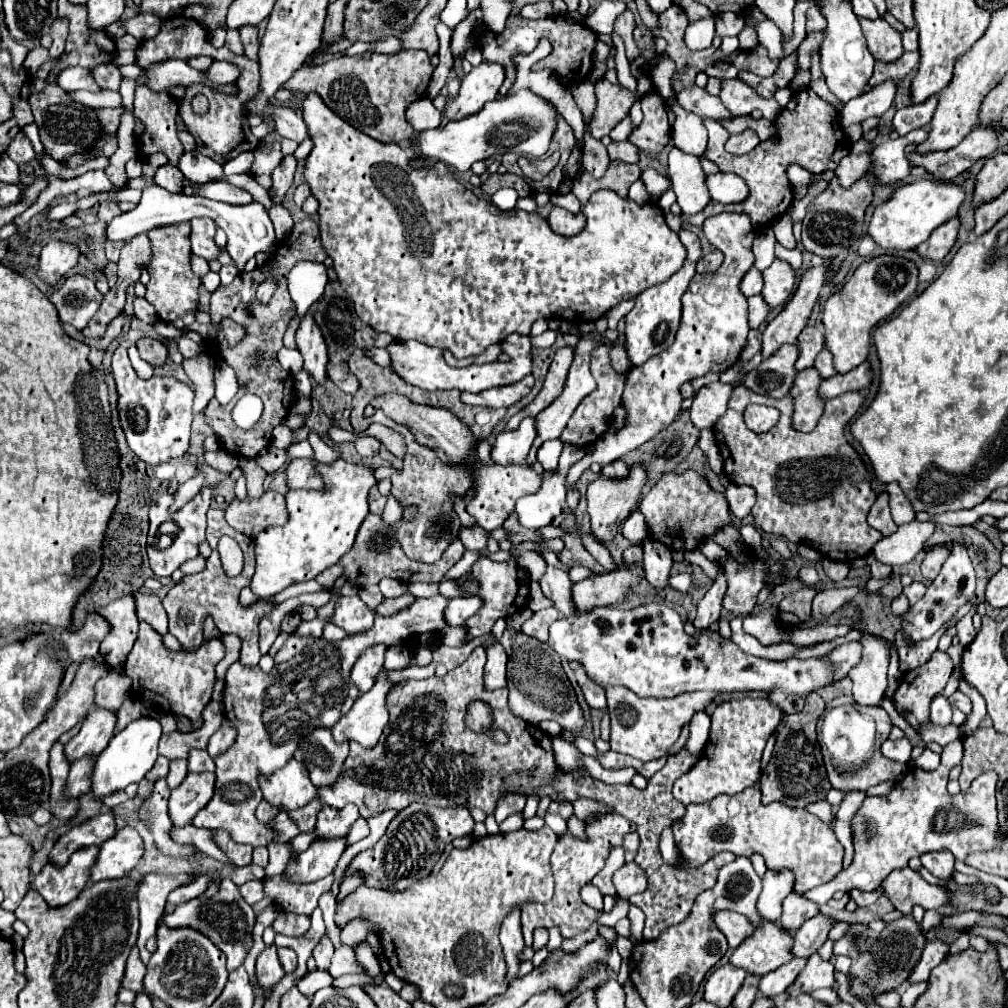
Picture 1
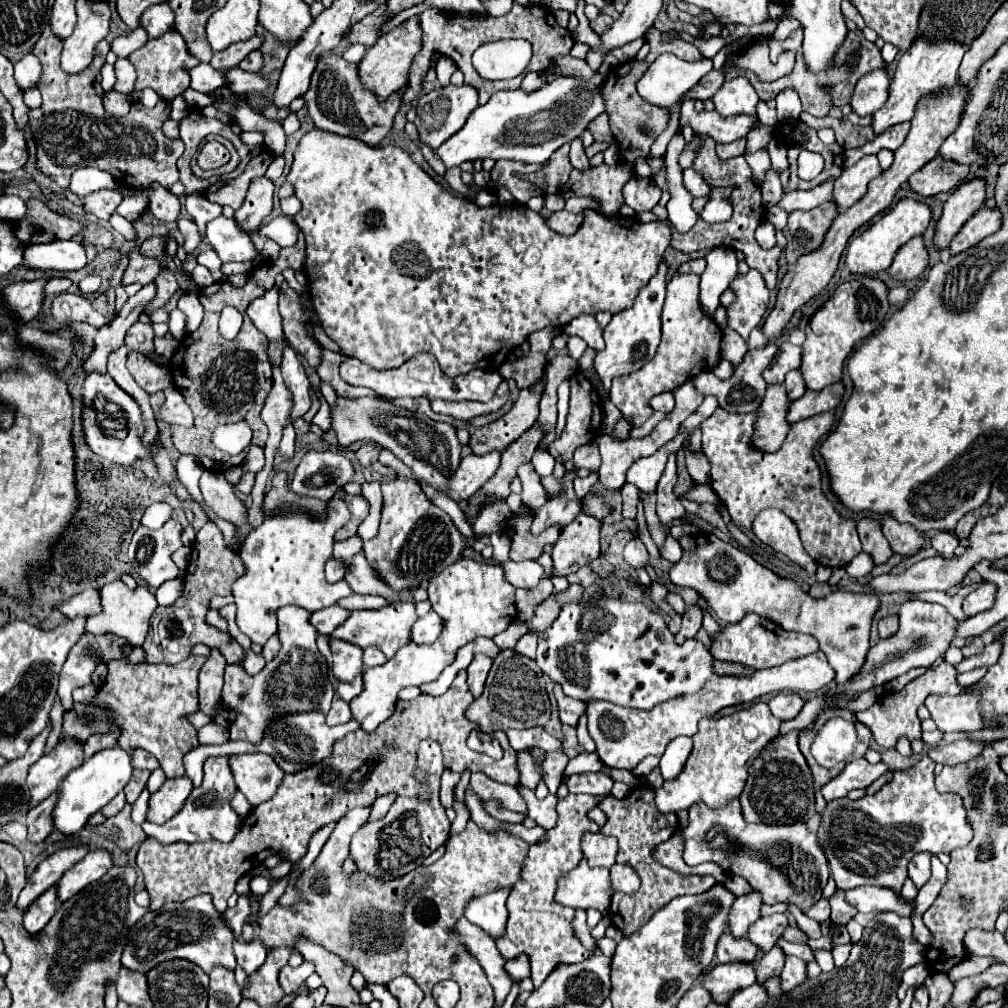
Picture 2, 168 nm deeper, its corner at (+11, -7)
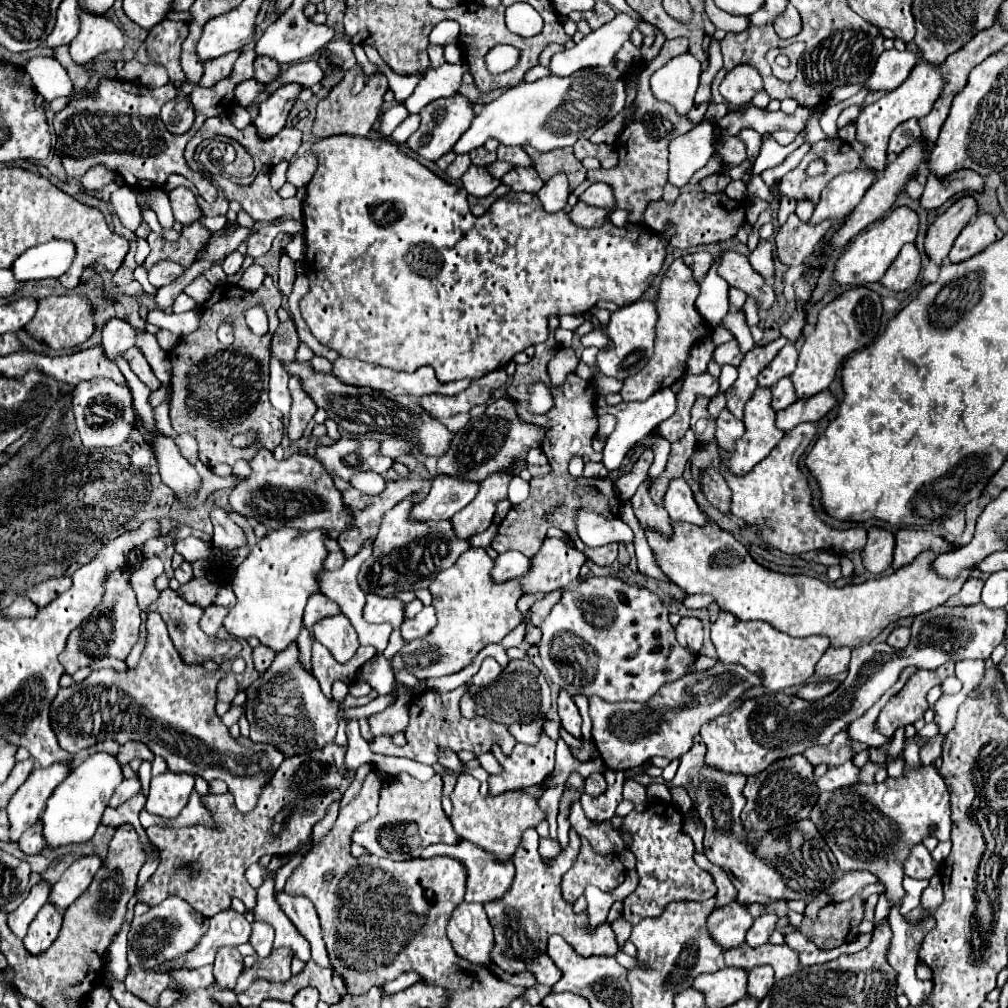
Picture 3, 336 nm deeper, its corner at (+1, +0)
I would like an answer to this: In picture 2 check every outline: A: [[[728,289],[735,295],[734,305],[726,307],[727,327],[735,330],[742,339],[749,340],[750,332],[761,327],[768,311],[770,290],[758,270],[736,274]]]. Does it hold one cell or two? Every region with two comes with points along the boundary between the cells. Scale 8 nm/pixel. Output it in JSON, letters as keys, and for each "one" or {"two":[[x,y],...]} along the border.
{"A":"one"}

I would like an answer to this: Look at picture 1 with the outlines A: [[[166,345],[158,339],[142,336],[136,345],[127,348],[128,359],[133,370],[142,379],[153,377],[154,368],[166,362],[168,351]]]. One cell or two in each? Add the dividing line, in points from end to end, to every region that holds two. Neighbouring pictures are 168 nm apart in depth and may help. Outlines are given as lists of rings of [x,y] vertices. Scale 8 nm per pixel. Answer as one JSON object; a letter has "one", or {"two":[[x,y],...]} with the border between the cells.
{"A":{"two":[[135,345],[138,354],[154,367]]}}

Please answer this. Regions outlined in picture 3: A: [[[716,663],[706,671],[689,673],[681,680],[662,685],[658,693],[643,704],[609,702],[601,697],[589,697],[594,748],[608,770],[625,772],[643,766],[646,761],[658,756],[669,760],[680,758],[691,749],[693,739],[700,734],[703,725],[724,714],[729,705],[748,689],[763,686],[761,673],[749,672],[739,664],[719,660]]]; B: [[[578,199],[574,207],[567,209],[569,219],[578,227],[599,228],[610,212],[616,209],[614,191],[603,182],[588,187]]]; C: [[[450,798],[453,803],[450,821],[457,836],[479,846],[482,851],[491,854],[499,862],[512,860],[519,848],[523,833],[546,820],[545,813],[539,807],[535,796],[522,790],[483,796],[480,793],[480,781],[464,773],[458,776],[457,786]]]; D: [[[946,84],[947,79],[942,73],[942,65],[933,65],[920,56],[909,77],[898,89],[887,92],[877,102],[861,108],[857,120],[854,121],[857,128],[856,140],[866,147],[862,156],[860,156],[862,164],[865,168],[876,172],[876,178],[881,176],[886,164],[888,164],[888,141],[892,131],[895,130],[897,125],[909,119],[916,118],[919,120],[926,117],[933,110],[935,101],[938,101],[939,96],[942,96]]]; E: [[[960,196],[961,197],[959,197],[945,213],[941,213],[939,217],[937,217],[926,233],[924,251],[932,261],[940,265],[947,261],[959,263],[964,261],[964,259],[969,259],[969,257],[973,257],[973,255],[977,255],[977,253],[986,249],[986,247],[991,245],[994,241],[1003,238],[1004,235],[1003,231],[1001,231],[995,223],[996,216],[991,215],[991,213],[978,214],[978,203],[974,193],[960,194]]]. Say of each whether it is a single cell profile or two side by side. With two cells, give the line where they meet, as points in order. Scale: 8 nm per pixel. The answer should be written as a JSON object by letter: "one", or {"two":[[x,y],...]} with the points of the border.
{"A":"one","B":{"two":[[579,200],[594,206],[601,206],[610,211]]},"C":"one","D":"one","E":{"two":[[977,213],[954,240],[948,252],[947,260]]}}

